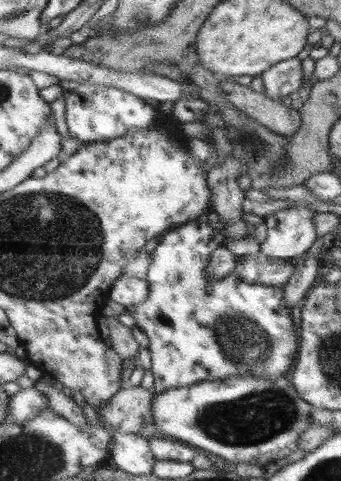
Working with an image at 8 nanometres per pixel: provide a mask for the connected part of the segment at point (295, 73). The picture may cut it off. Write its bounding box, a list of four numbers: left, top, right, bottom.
[261,60,303,101]

